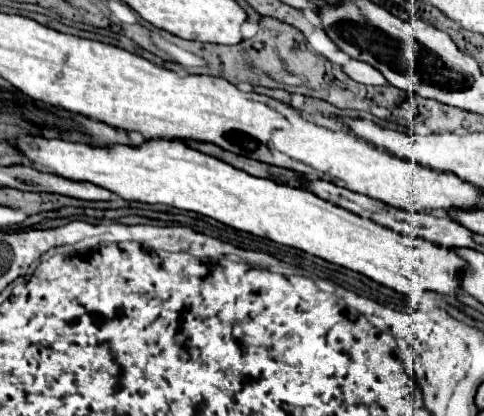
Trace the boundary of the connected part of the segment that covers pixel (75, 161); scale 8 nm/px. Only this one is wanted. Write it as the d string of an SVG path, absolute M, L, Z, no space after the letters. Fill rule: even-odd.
M22 136L18 138L16 148L24 156L32 158L34 164L40 164L68 180L92 182L122 196L124 200L168 204L180 210L198 212L234 230L298 248L306 254L324 258L326 262L364 274L370 280L406 296L414 296L418 290L454 296L460 292L460 276L468 272L468 262L448 248L434 246L432 242L416 236L398 234L322 200L308 190L250 176L244 170L186 146L184 142L150 140L140 146L92 148L62 140Z

